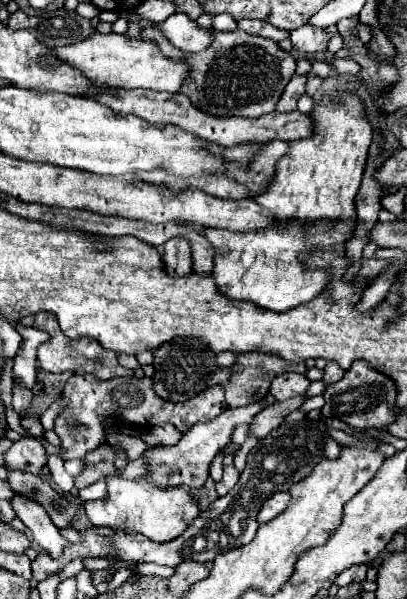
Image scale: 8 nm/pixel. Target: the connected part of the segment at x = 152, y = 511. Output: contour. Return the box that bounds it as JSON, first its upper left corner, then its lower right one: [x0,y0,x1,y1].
[84,476,200,542]

